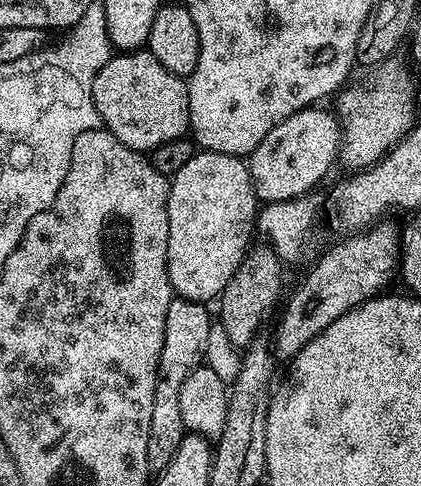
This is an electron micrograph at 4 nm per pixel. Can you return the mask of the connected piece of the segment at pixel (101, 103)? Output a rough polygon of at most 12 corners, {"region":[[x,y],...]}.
{"region":[[150,51],[94,78],[101,125],[148,154],[189,135],[187,79]]}

